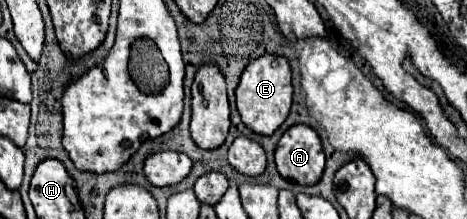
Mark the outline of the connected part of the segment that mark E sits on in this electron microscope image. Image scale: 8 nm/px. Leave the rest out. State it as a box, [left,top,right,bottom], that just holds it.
[235,54,293,136]

